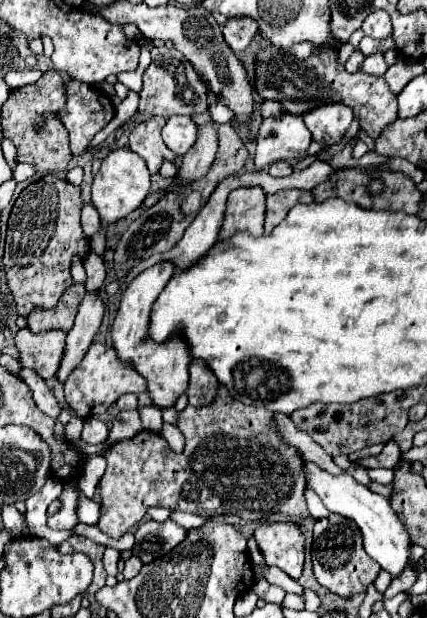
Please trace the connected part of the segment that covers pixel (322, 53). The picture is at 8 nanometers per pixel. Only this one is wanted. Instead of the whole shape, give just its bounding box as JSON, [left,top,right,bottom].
[253,44,397,140]

